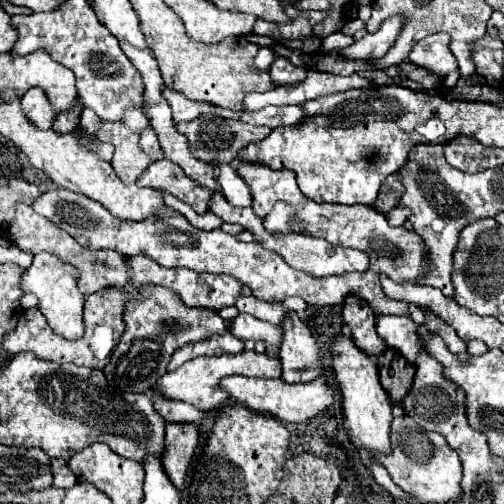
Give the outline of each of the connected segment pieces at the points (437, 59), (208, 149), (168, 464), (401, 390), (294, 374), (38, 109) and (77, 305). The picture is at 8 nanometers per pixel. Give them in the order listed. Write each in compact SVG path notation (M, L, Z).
M435 33L421 39L409 53L409 61L419 67L429 67L435 75L443 79L445 87L455 87L459 75L459 65L455 55L449 49L449 35Z
M217 115L199 117L199 119L189 121L189 123L177 123L175 129L181 135L187 137L193 157L197 157L197 159L201 159L201 161L205 161L209 165L231 163L233 159L237 159L241 149L245 149L249 143L257 143L257 141L265 139L271 133L269 127L255 127L255 125L247 125L247 123L241 123L241 121L223 119L223 117L217 117Z
M167 423L165 427L165 453L163 453L163 467L169 475L171 483L177 489L183 489L187 467L191 455L195 453L199 439L199 431L191 423Z
M385 349L379 359L379 377L383 389L389 393L393 403L401 403L403 395L407 395L413 375L415 375L415 365L409 363L397 349Z
M287 313L283 323L283 339L279 347L279 359L283 363L283 381L287 383L307 383L317 379L325 369L319 365L323 357L319 353L317 341L309 327L297 317L297 313Z
M31 87L23 95L21 103L23 103L23 111L29 115L29 119L33 119L33 123L37 123L37 127L51 129L57 113L41 87Z
M37 253L31 267L21 277L21 289L33 291L39 299L39 311L49 321L51 329L57 335L63 335L65 339L79 339L85 333L83 327L83 305L85 295L77 287L77 269L69 263L61 261L59 257L51 253Z

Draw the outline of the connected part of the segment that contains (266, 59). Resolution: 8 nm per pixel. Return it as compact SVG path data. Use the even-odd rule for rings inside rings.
M263 47L263 49L259 49L259 53L257 53L257 57L255 57L253 63L255 63L257 69L269 69L273 61L275 61L275 51Z

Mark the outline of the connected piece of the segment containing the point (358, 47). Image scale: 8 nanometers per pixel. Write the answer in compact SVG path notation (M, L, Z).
M393 15L375 33L367 33L363 39L343 49L341 55L345 55L347 59L381 59L397 41L401 27L401 15Z

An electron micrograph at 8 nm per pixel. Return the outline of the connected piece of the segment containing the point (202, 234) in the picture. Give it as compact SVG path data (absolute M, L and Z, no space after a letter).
M55 189L43 193L33 209L47 217L51 223L67 231L81 247L87 249L113 249L125 257L145 255L159 263L161 267L185 267L195 273L223 273L231 275L253 291L253 297L261 301L285 301L287 297L301 297L307 305L331 307L343 303L347 295L359 295L369 303L375 315L407 315L409 307L405 301L389 299L379 283L379 275L375 271L365 273L345 273L345 275L329 275L329 277L313 277L305 271L297 271L289 267L281 255L263 249L259 243L239 243L233 235L213 229L201 231L195 229L181 213L163 209L159 215L151 215L143 221L123 221L113 217L101 203L79 195L69 189Z

